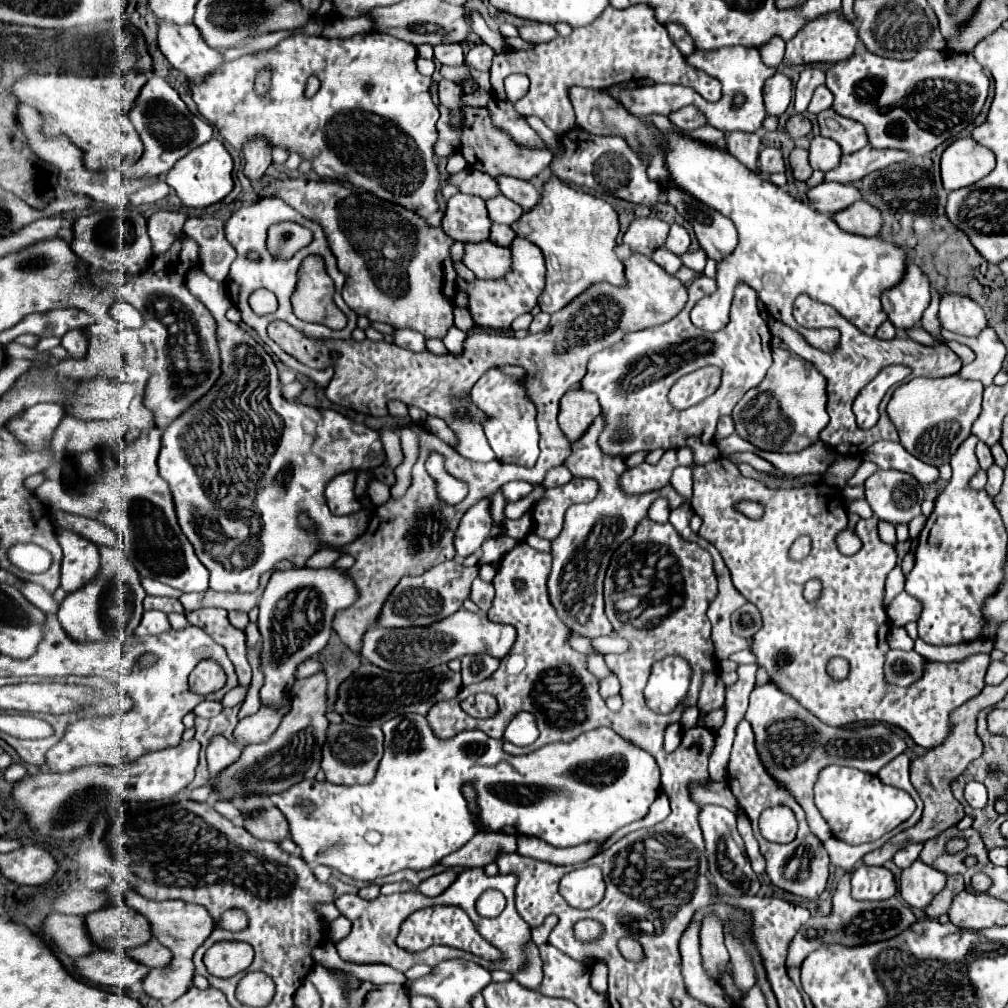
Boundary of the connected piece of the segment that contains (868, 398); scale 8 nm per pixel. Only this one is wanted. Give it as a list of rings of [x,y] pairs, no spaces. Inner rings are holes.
[[[892,365],[882,369],[882,373],[878,373],[878,377],[874,381],[870,381],[856,397],[854,401],[854,415],[856,421],[862,429],[870,429],[876,425],[878,421],[878,405],[882,401],[882,397],[886,395],[886,391],[894,385],[894,383],[902,383],[906,377],[910,375],[910,369],[904,365]]]

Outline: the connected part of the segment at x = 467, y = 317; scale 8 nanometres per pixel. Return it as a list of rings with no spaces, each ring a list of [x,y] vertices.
[[[460,307],[454,309],[454,323],[456,323],[456,327],[458,327],[460,331],[464,331],[464,333],[468,333],[468,331],[472,331],[472,329],[476,327],[470,311],[468,311],[468,309],[460,309]]]

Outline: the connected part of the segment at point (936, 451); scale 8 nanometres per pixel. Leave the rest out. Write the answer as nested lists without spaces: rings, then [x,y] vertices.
[[[958,375],[942,379],[912,379],[898,387],[886,413],[898,429],[900,443],[920,461],[940,467],[950,461],[960,443],[970,435],[972,423],[982,411],[982,383],[964,381]]]

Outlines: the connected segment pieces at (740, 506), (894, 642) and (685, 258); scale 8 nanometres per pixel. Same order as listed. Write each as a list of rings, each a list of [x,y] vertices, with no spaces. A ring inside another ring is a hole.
[[[740,501],[740,503],[736,503],[736,509],[742,511],[746,517],[754,517],[754,519],[764,513],[762,503],[758,503],[758,501]]]
[[[890,627],[888,644],[891,649],[902,649],[902,651],[910,651],[914,647],[914,641],[908,637],[904,627]]]
[[[700,249],[700,251],[694,251],[694,253],[686,253],[686,255],[682,255],[682,263],[684,263],[686,267],[698,271],[698,273],[704,271],[706,259],[708,259],[708,257],[706,257],[706,253],[704,253],[702,249]]]

